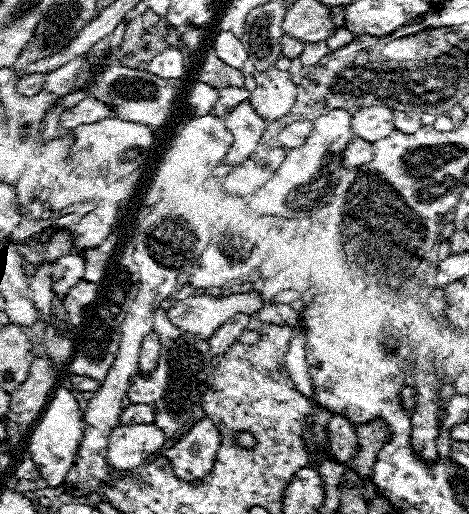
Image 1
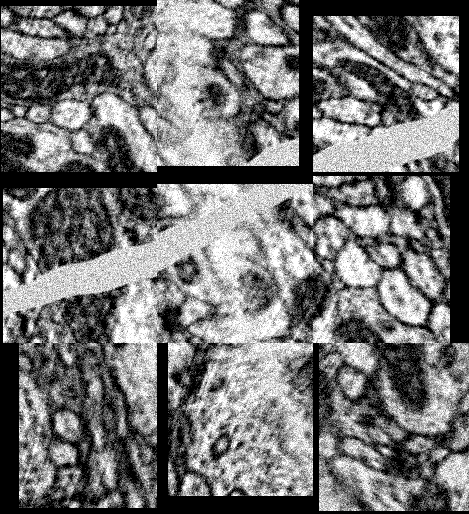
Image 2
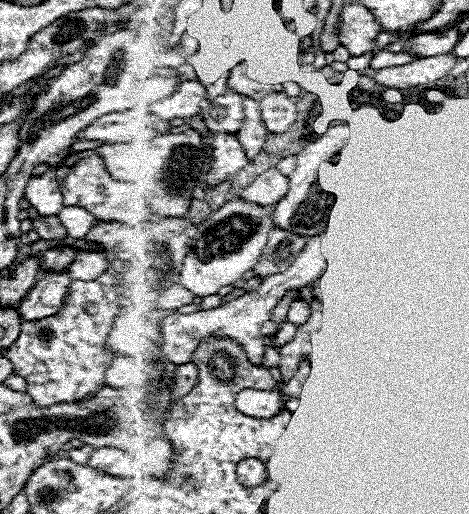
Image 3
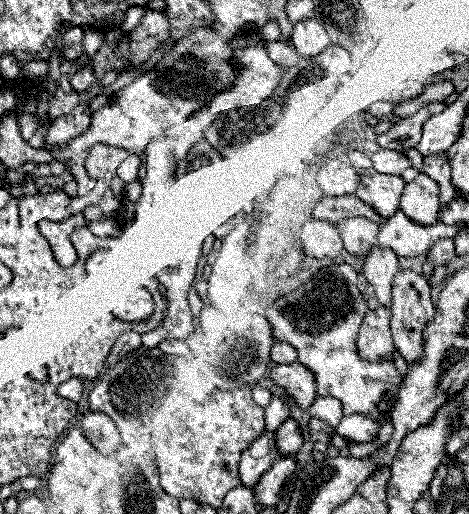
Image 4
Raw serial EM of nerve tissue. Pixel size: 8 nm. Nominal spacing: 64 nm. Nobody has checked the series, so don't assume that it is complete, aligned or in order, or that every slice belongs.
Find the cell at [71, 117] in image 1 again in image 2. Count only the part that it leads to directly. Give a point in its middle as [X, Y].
[349, 110]

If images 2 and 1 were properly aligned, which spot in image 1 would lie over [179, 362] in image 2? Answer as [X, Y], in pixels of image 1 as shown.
[320, 360]

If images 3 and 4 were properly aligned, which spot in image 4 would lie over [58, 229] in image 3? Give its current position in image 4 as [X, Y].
[325, 425]

